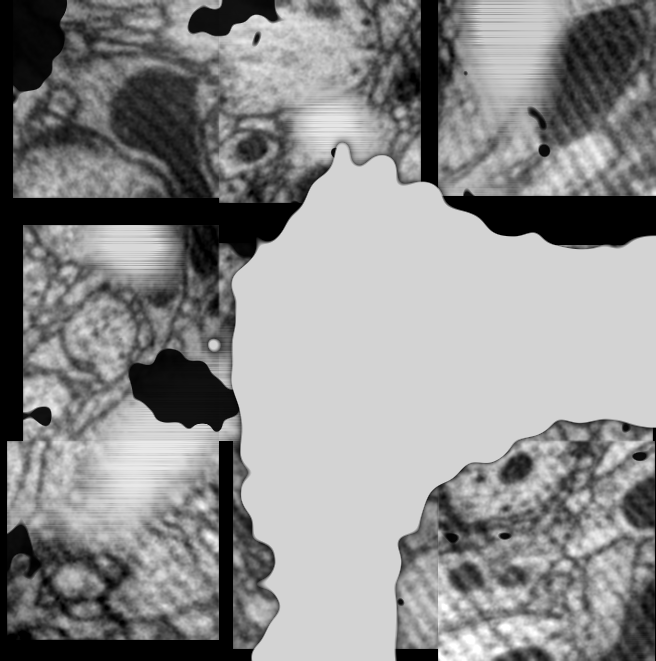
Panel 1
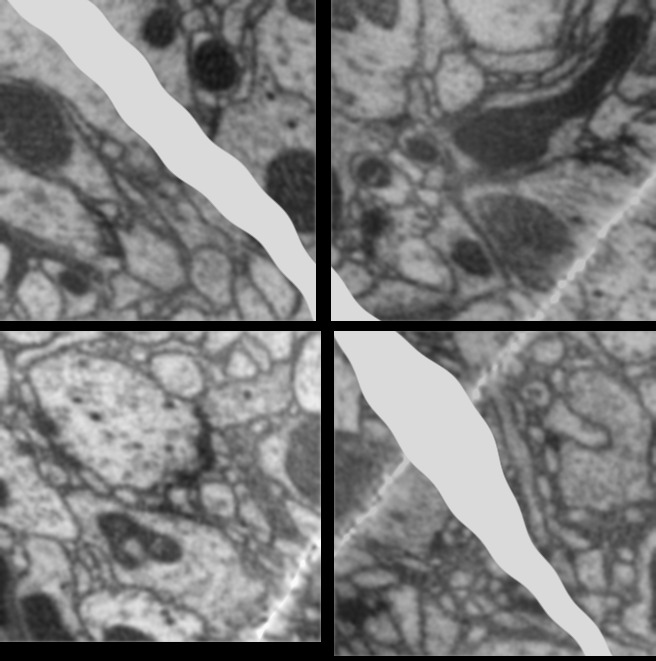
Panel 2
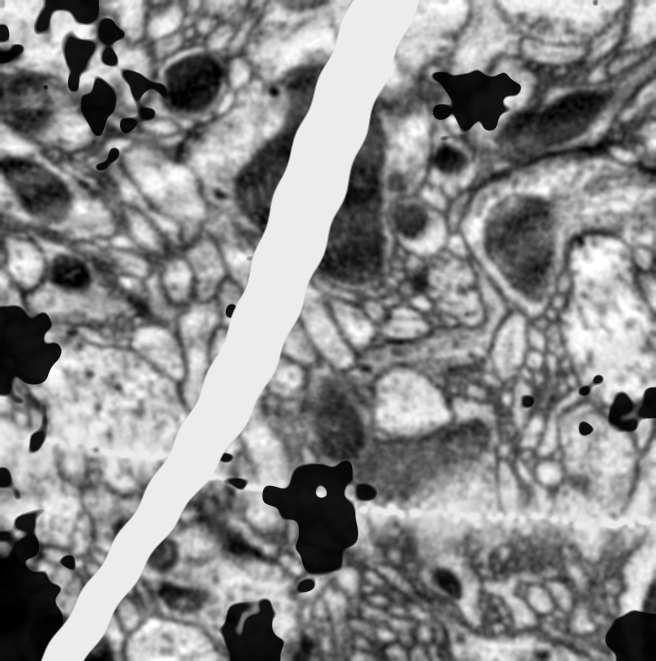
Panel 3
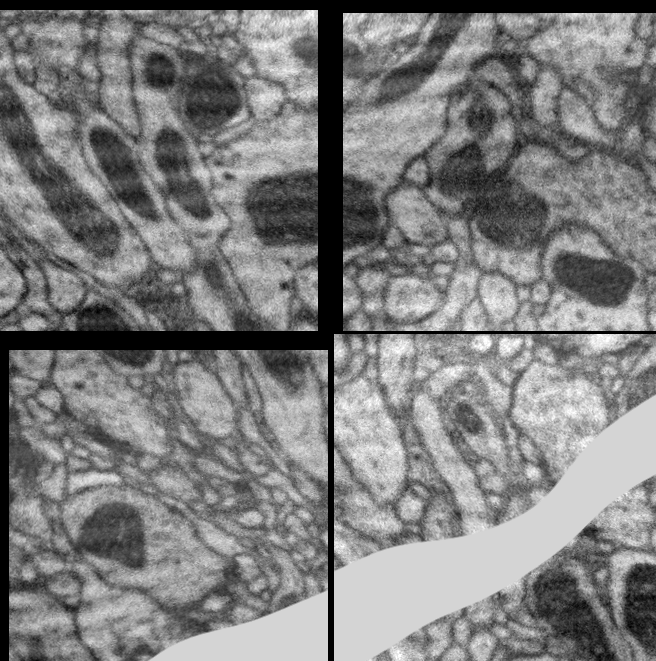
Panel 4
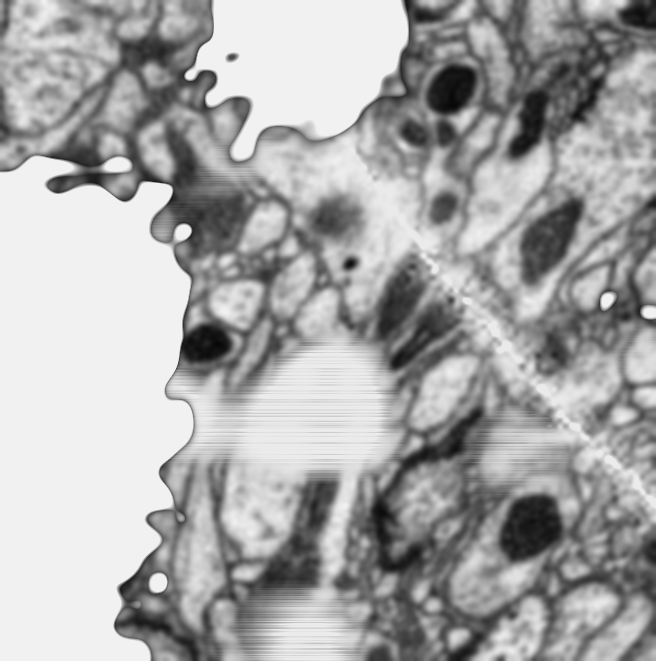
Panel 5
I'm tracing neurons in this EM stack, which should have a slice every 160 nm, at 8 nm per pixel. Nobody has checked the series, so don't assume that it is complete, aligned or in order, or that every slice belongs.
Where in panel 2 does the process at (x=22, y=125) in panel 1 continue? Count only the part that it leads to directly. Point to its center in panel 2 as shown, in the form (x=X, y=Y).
(x=614, y=111)

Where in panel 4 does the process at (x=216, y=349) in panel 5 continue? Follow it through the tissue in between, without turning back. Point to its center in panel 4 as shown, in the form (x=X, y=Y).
(x=445, y=324)

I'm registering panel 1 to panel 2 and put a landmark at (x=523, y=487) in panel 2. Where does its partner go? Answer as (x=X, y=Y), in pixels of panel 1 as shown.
(x=189, y=495)

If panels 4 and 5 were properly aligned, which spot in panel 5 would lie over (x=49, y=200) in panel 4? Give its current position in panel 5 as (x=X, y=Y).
(x=588, y=198)

